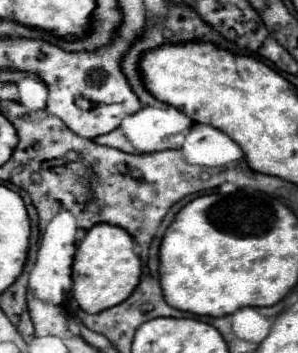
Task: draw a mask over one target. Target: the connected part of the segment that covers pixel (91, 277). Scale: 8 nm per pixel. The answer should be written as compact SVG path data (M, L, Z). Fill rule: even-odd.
M98 223L86 231L86 237L78 245L72 267L72 295L86 313L100 313L118 305L120 301L126 301L138 285L140 275L142 263L134 253L134 239L122 227Z

